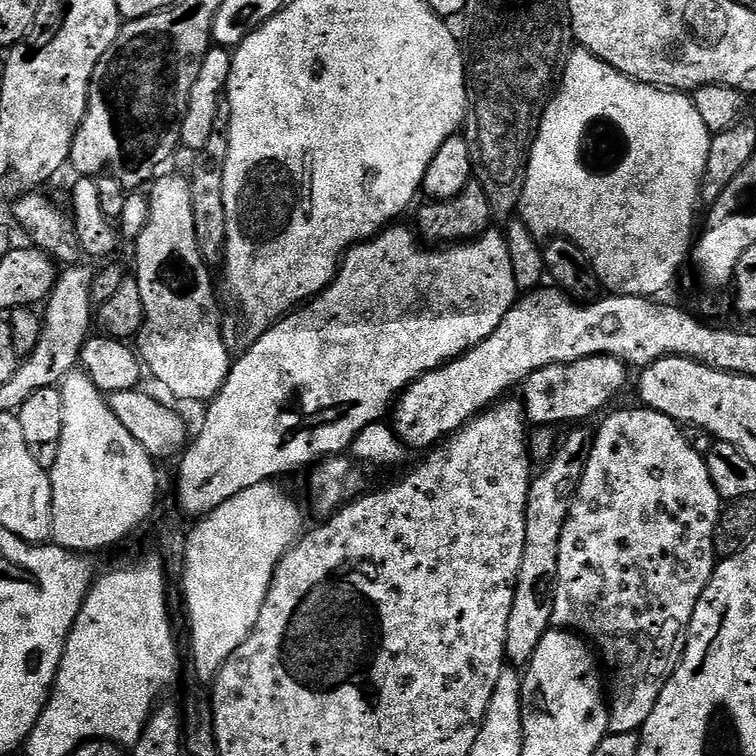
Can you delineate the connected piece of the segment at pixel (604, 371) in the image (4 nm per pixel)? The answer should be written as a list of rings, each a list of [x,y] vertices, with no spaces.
[[[591,356],[578,362],[551,364],[542,370],[534,370],[534,374],[526,377],[522,385],[522,403],[527,423],[532,426],[572,426],[577,422],[588,422],[584,420],[591,416],[599,417],[609,407],[607,404],[623,390],[628,372],[629,365],[613,356]]]

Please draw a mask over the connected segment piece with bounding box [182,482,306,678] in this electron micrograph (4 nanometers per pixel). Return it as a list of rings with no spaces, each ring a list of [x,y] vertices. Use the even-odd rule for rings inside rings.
[[[269,482],[250,486],[242,490],[242,494],[226,498],[218,510],[197,519],[196,529],[193,527],[188,533],[186,570],[182,583],[184,604],[188,607],[188,624],[192,627],[192,656],[196,659],[197,670],[208,678],[215,677],[226,658],[230,658],[230,654],[234,654],[234,650],[238,650],[238,646],[242,646],[242,642],[246,642],[254,630],[278,562],[305,531],[304,512],[299,502],[278,485]]]

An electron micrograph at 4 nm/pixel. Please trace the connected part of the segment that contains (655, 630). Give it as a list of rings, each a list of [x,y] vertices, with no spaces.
[[[635,407],[624,408],[621,412],[609,411],[599,421],[601,422],[600,429],[595,429],[586,470],[580,479],[576,497],[572,499],[572,509],[566,518],[562,538],[558,542],[558,578],[556,579],[556,597],[552,615],[552,623],[557,629],[571,630],[587,638],[602,657],[603,663],[605,665],[608,663],[616,671],[612,676],[612,684],[610,680],[610,699],[607,701],[607,706],[608,731],[618,734],[639,733],[643,729],[646,718],[650,718],[658,702],[658,694],[662,694],[666,682],[674,674],[676,667],[680,665],[680,659],[684,657],[684,648],[688,644],[688,627],[694,610],[698,606],[698,598],[702,598],[718,563],[714,550],[714,530],[722,511],[722,501],[718,490],[714,490],[714,482],[710,482],[708,461],[698,454],[698,450],[694,450],[694,446],[690,446],[690,442],[686,442],[681,425],[666,414],[655,412],[652,408]]]

